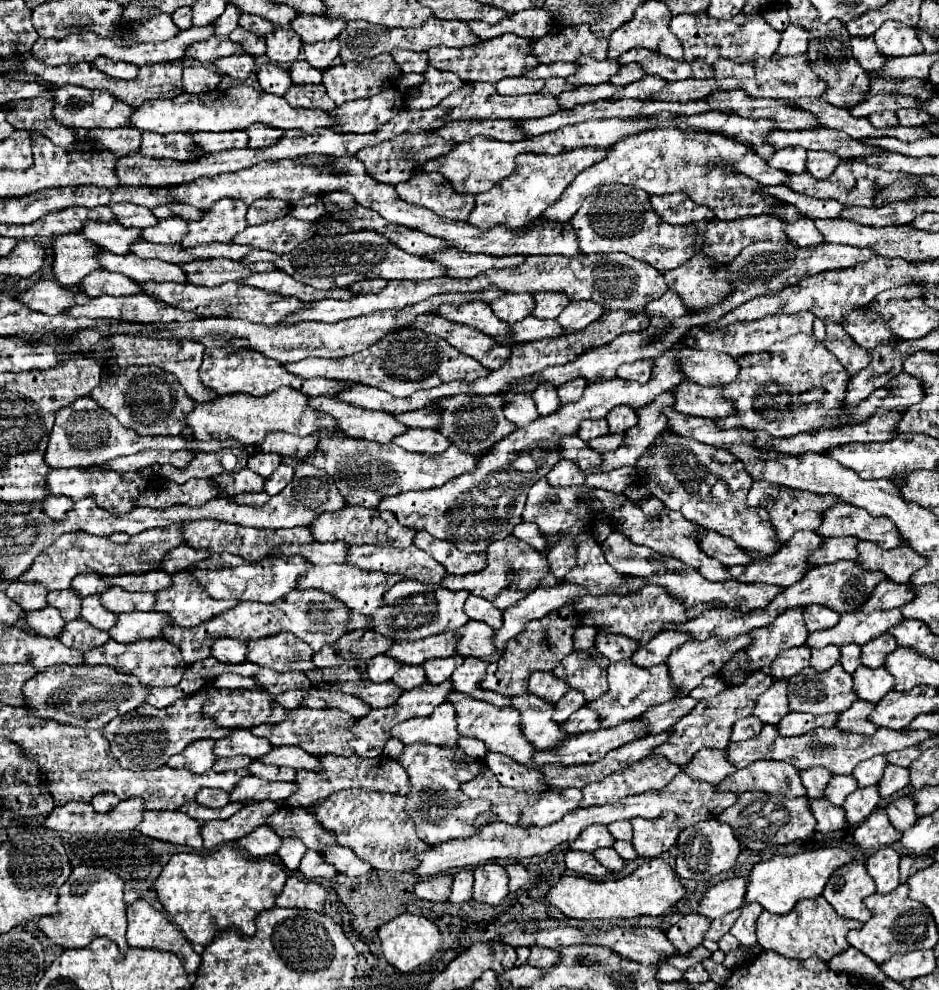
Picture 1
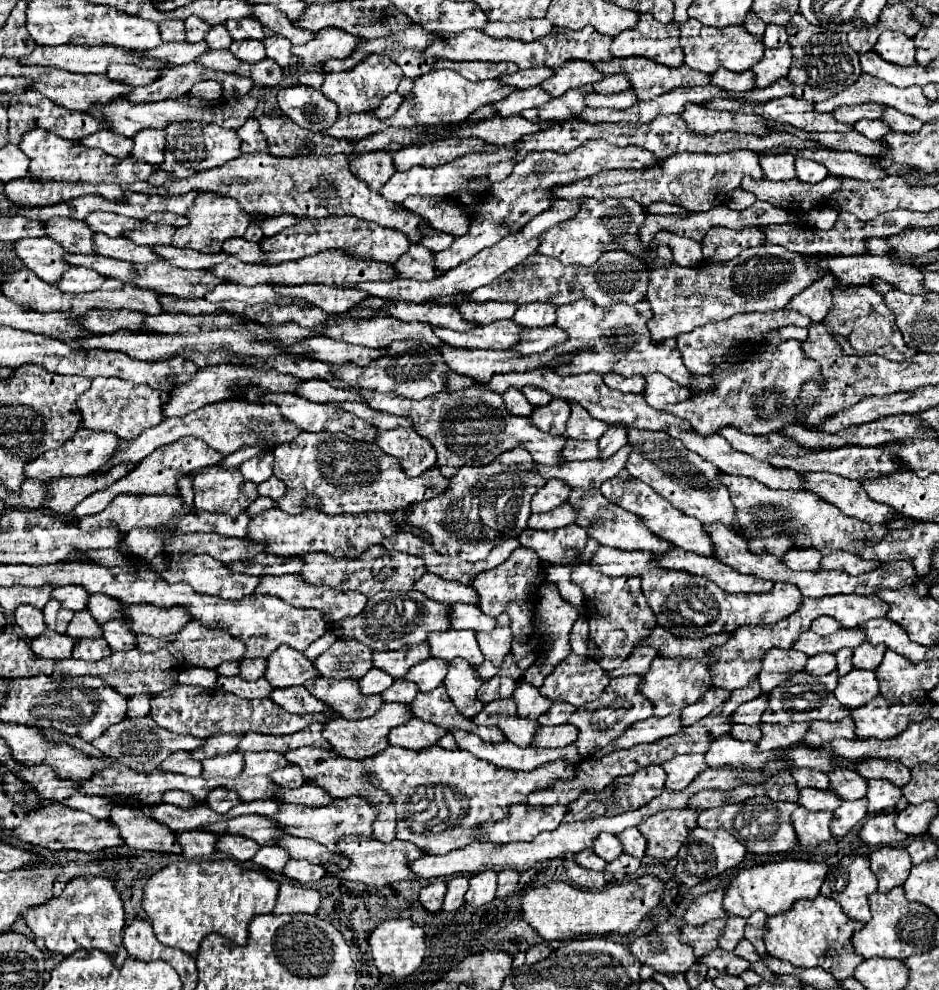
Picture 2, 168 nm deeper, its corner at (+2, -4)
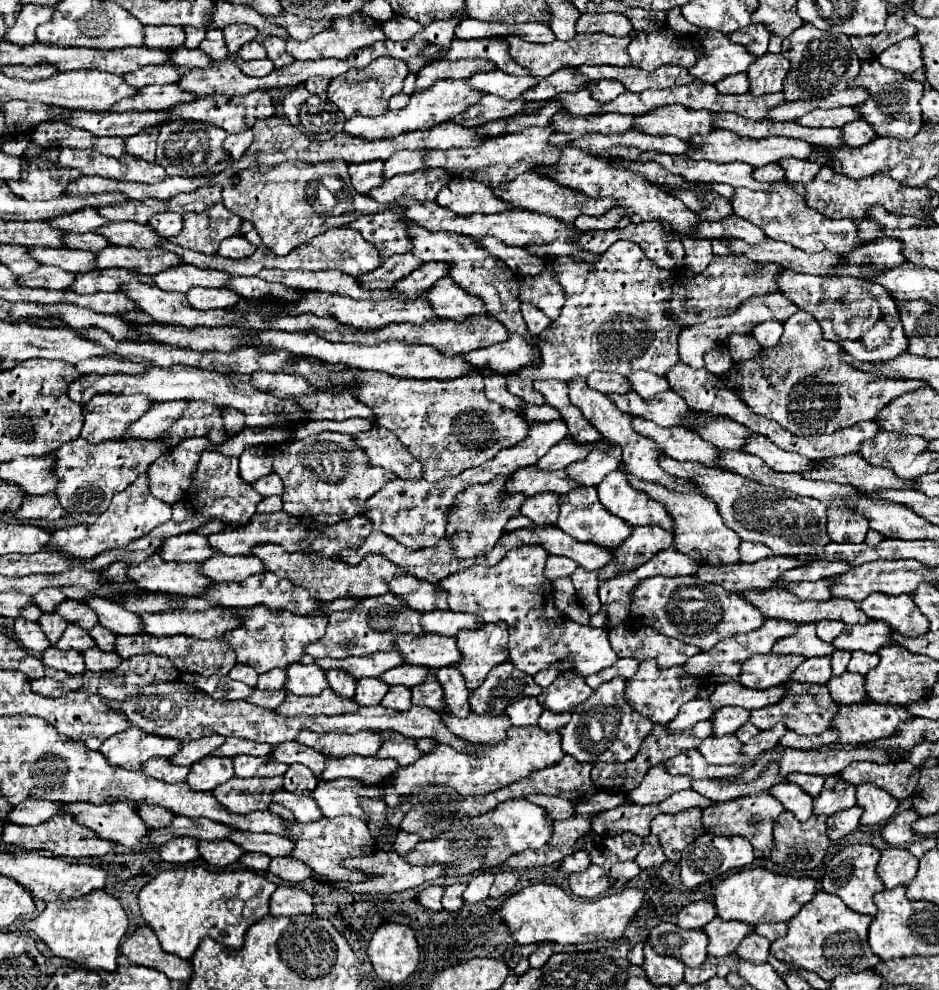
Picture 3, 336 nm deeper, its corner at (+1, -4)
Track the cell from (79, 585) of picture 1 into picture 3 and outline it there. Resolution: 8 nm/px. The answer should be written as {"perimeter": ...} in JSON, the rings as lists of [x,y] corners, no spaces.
{"perimeter":[[[46,588],[40,590],[38,594],[34,594],[34,602],[44,610],[44,612],[54,612],[58,608],[58,604],[62,604],[66,598],[62,596],[60,590],[56,588]]]}

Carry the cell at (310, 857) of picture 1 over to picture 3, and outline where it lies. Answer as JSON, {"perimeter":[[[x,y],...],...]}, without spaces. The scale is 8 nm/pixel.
{"perimeter":[[[274,858],[268,870],[286,882],[302,882],[306,878],[312,878],[312,870],[296,858]]]}

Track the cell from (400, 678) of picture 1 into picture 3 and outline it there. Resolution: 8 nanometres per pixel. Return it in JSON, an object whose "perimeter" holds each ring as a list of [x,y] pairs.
{"perimeter":[[[390,686],[390,690],[382,698],[382,706],[394,708],[394,710],[400,710],[400,712],[410,710],[410,706],[412,706],[410,690],[406,686]]]}

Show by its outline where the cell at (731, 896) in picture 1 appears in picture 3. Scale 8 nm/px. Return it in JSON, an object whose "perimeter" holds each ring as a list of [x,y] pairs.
{"perimeter":[[[698,900],[688,906],[684,906],[678,914],[678,926],[692,930],[692,928],[702,928],[714,918],[714,904],[708,900]]]}

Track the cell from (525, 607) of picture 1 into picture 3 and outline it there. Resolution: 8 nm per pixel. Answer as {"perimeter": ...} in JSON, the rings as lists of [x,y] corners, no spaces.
{"perimeter":[[[484,624],[476,630],[462,630],[456,634],[462,660],[456,668],[462,672],[468,690],[476,690],[486,674],[506,662],[506,624]]]}

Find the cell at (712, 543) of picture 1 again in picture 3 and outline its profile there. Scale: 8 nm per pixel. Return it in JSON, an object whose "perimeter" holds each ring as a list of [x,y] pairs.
{"perimeter":[[[614,470],[614,474],[608,474],[596,486],[596,490],[604,508],[626,520],[628,524],[662,526],[662,530],[672,530],[674,534],[674,520],[670,518],[666,506],[650,498],[646,492],[634,490],[634,486],[630,486],[630,480],[626,478],[626,472]]]}

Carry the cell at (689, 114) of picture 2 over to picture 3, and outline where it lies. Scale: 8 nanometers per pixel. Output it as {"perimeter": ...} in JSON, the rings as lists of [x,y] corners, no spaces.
{"perimeter":[[[672,104],[638,116],[636,126],[644,134],[672,134],[682,140],[690,140],[694,134],[710,134],[710,130],[716,130],[710,118],[714,118],[710,110],[686,110],[686,106]]]}

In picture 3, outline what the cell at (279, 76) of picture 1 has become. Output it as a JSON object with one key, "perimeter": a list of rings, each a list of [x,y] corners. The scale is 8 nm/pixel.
{"perimeter":[[[264,58],[264,60],[250,60],[250,62],[238,62],[238,66],[240,66],[240,70],[244,74],[256,76],[256,78],[262,78],[262,76],[266,76],[266,74],[270,74],[274,70],[274,64],[268,58]]]}

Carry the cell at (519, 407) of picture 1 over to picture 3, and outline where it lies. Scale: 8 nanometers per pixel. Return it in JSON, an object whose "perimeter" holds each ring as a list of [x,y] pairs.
{"perimeter":[[[492,376],[484,378],[484,392],[492,402],[498,402],[502,408],[518,412],[522,408],[522,400],[506,390],[506,378],[504,376]]]}

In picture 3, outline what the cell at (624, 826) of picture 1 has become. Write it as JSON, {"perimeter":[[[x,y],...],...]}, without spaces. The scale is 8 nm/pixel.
{"perimeter":[[[650,834],[650,836],[644,838],[642,850],[638,852],[638,856],[636,856],[634,860],[638,862],[640,868],[660,866],[660,864],[666,860],[666,856],[664,856],[664,852],[662,852],[662,848],[660,848],[660,844],[658,844],[658,838],[656,838],[654,834]]]}

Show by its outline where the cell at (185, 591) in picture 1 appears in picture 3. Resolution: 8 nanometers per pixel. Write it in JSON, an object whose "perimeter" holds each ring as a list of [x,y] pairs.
{"perimeter":[[[86,598],[100,618],[100,624],[112,630],[114,634],[138,634],[142,632],[142,618],[120,606],[118,602],[106,598]]]}

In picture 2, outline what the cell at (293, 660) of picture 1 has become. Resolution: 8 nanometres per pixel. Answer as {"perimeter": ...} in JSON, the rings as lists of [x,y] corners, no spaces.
{"perimeter":[[[281,646],[273,658],[269,658],[269,674],[265,674],[267,682],[273,688],[289,688],[299,686],[305,680],[317,678],[317,668],[311,660],[305,658],[305,654],[297,654],[289,646]]]}

